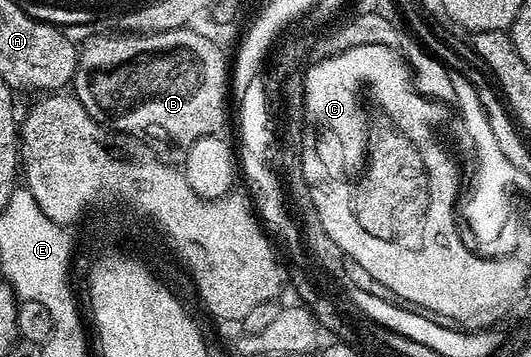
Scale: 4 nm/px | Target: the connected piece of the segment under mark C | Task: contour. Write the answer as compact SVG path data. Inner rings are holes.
M360 46L359 48L351 48L350 50L344 50L341 54L331 54L329 58L323 59L321 62L316 62L313 65L309 66L308 69L304 71L305 73L305 120L304 120L304 134L302 136L302 156L301 156L301 175L300 181L305 181L305 186L309 189L309 198L313 201L313 210L317 213L317 218L321 221L320 229L325 232L327 236L331 238L339 246L345 255L346 259L352 264L358 265L362 268L365 268L367 272L371 274L375 280L386 285L387 288L391 288L392 292L395 292L396 295L401 296L404 301L409 301L411 304L419 305L422 308L422 311L428 312L430 315L440 317L442 314L450 314L451 317L460 318L463 322L468 323L484 323L489 322L490 314L492 313L492 309L495 303L498 303L507 296L507 292L505 290L491 290L491 288L495 288L495 282L491 280L491 278L487 278L487 276L491 276L491 272L495 272L495 256L485 256L485 258L480 258L477 254L472 254L471 251L465 247L465 242L461 239L461 234L457 231L457 222L453 219L453 212L455 216L455 207L459 202L459 194L457 196L457 189L462 189L463 182L461 184L460 180L457 179L457 166L453 163L453 158L448 154L447 151L441 147L441 142L439 139L433 135L433 126L437 126L441 121L445 118L445 110L446 107L442 105L442 103L432 99L425 97L416 89L414 83L411 81L411 71L403 61L400 54L397 53L396 50L392 50L389 46Z

